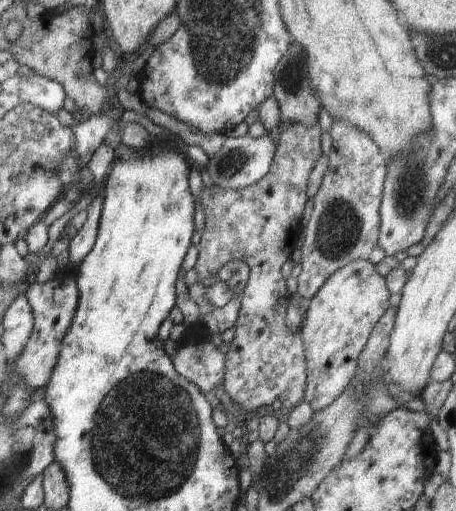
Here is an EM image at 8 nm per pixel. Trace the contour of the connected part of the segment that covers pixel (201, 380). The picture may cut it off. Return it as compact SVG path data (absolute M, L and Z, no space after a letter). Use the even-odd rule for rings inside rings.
M197 282L188 286L188 293L190 300L197 304L199 316L198 320L193 326L185 327L185 331L182 333L180 340L180 348L177 350L177 354L173 356L172 363L175 370L183 375L191 384L194 384L203 392L215 391L215 388L223 388L223 376L225 376L225 362L227 362L227 356L221 350L211 343L209 337L212 334L219 334L225 332L227 328L233 328L237 320L237 312L239 308L235 306L225 306L225 308L213 306L207 298L205 298L205 292L207 292L206 282Z

